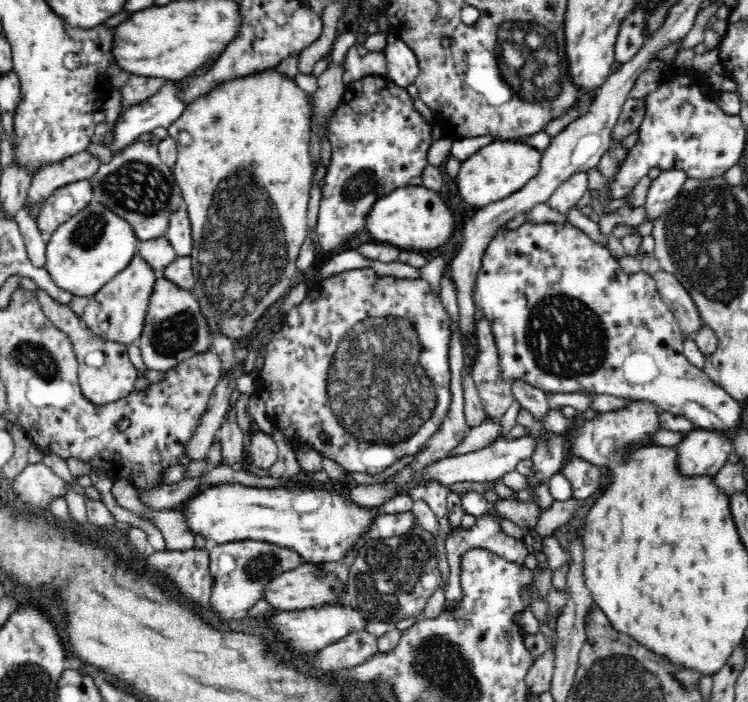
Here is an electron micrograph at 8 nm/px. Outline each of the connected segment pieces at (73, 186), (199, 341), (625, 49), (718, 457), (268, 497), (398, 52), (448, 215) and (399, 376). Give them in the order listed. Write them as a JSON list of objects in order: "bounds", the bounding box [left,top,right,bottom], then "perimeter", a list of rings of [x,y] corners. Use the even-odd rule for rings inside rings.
[{"bounds":[36,179,92,234],"perimeter":[[[89,179],[72,181],[57,188],[40,206],[36,224],[41,234],[52,234],[60,224],[86,208],[92,198]]]},{"bounds":[140,277,212,372],"perimeter":[[[162,277],[154,283],[140,336],[140,351],[146,369],[166,372],[196,354],[208,351],[212,337],[200,313],[198,301],[191,291]]]},{"bounds":[615,6,646,64],"perimeter":[[[637,6],[626,14],[618,28],[615,42],[616,64],[626,64],[639,50],[645,41],[646,14]]]},{"bounds":[676,428,732,478],"perimeter":[[[694,428],[676,446],[678,471],[685,478],[713,478],[732,454],[732,443],[706,429]]]},{"bounds":[180,484,382,564],"perimeter":[[[223,484],[203,489],[180,506],[180,511],[194,538],[202,537],[212,545],[241,540],[270,542],[294,550],[305,562],[333,564],[368,530],[370,520],[382,512],[382,508],[358,507],[342,493],[314,484],[299,489]]]},{"bounds":[385,34,419,88],"perimeter":[[[390,34],[385,47],[387,77],[400,88],[407,88],[415,82],[419,73],[418,61],[412,49],[396,35]]]},{"bounds":[367,185,456,253],"perimeter":[[[403,185],[379,198],[367,216],[367,230],[383,244],[394,245],[401,250],[420,253],[437,253],[453,235],[456,228],[454,213],[436,195],[422,185]]]},{"bounds":[254,266,451,474],"perimeter":[[[370,266],[345,270],[317,282],[308,289],[307,297],[298,306],[289,310],[287,319],[281,324],[272,341],[267,344],[266,362],[262,371],[258,373],[254,392],[266,403],[266,415],[270,422],[293,447],[308,445],[322,456],[343,466],[348,473],[381,474],[402,456],[418,454],[418,451],[426,446],[428,438],[440,430],[443,419],[448,416],[451,408],[450,338],[450,317],[442,305],[441,298],[432,292],[426,280],[410,280],[392,275],[378,277]],[[320,432],[326,432],[330,436],[330,445],[322,444],[318,439]]]}]

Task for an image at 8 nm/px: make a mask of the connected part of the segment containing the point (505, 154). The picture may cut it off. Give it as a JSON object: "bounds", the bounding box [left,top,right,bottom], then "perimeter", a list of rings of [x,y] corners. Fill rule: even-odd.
{"bounds":[452,140,542,210],"perimeter":[[[514,140],[492,142],[461,161],[456,177],[452,180],[456,194],[475,210],[509,197],[524,188],[540,170],[542,153],[528,144]]]}

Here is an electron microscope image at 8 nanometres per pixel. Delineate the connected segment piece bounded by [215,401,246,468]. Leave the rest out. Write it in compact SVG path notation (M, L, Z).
M229 401L229 410L216 432L215 436L220 438L222 463L234 468L236 464L240 464L242 460L242 452L244 452L245 433L241 426L236 422L237 413L234 410L234 404Z

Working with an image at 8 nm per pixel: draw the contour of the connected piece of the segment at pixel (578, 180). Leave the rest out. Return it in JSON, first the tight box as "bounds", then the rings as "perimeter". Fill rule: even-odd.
{"bounds":[546,171,589,214],"perimeter":[[[586,171],[573,174],[566,182],[558,186],[546,203],[553,211],[567,214],[570,208],[575,207],[576,202],[584,196],[584,192],[589,190],[587,178]]]}

